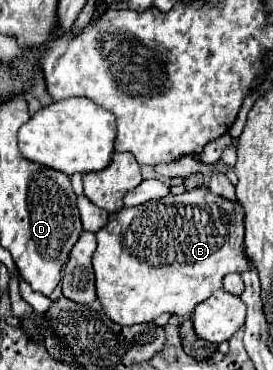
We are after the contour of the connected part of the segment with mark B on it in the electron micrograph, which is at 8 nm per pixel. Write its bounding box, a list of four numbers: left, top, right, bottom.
[92,187,248,325]

